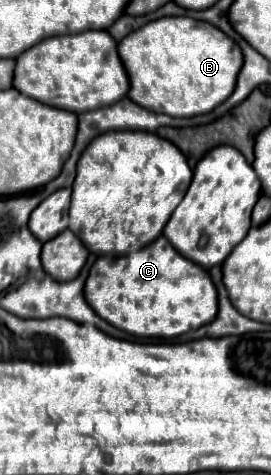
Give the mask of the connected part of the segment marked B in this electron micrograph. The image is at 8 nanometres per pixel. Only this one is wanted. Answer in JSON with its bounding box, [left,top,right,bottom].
[118,16,242,118]

